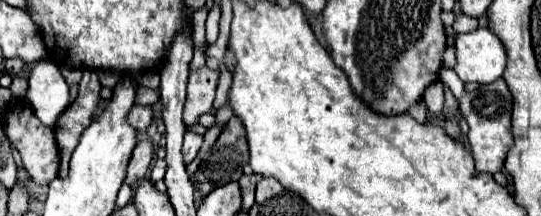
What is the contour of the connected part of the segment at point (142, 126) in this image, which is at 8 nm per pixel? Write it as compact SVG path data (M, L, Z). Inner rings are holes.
M134 105L132 109L130 109L130 113L128 113L128 123L138 131L138 133L144 133L146 131L146 127L150 125L150 121L152 121L152 115L154 115L154 111L152 111L152 107L140 107L140 105Z

